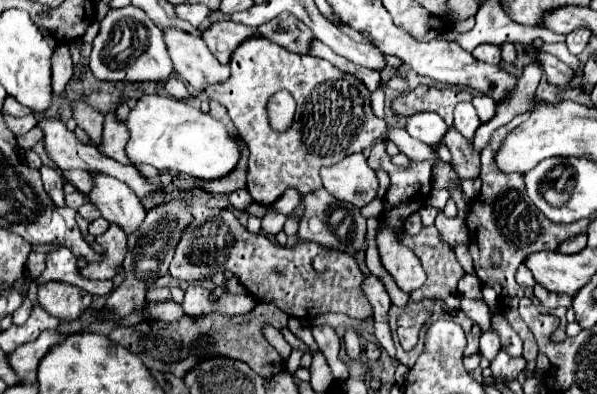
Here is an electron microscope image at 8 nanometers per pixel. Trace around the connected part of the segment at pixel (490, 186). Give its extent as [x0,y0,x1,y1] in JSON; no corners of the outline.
[465,112,581,362]

